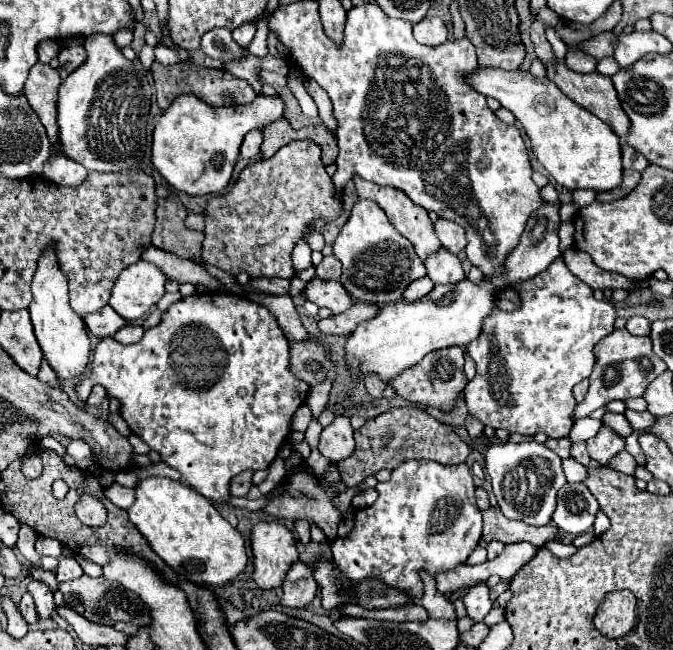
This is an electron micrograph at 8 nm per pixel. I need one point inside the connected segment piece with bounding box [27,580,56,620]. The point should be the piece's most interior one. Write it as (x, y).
(43, 597)

